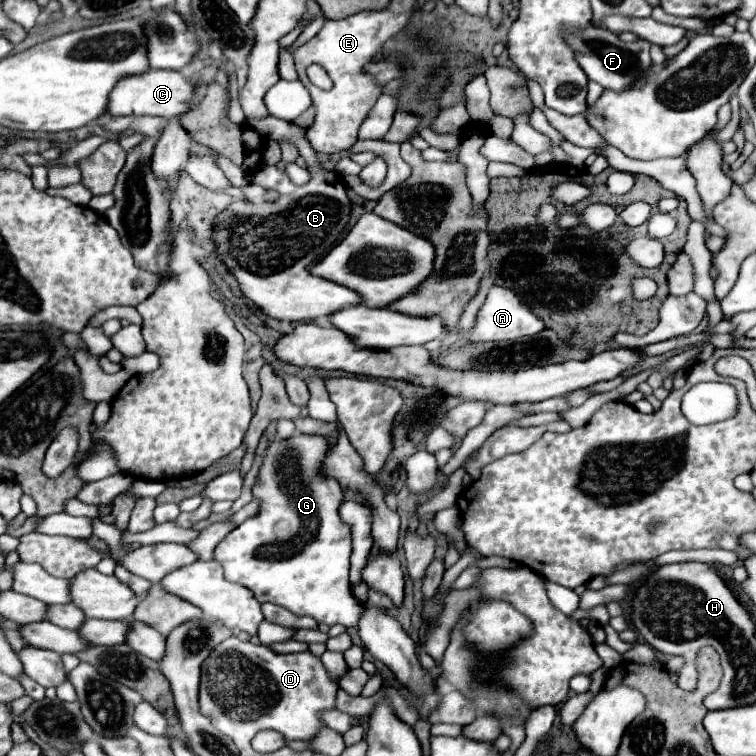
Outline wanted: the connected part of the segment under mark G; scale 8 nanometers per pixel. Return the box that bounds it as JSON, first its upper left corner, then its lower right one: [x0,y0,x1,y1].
[214,435,362,627]

